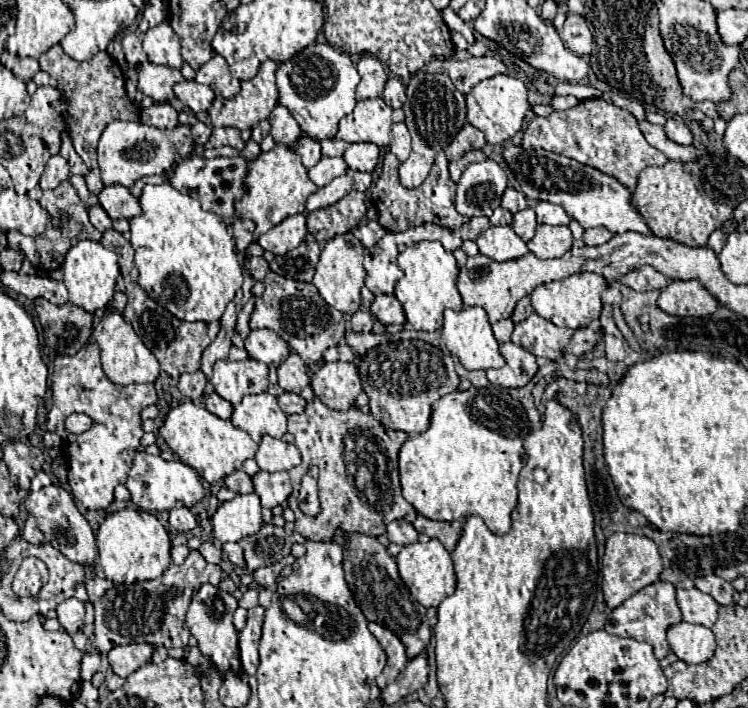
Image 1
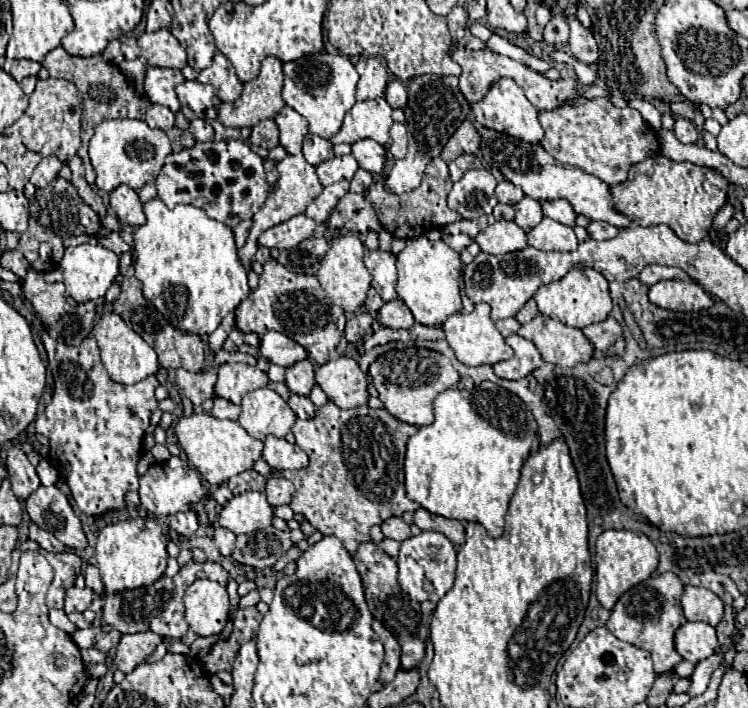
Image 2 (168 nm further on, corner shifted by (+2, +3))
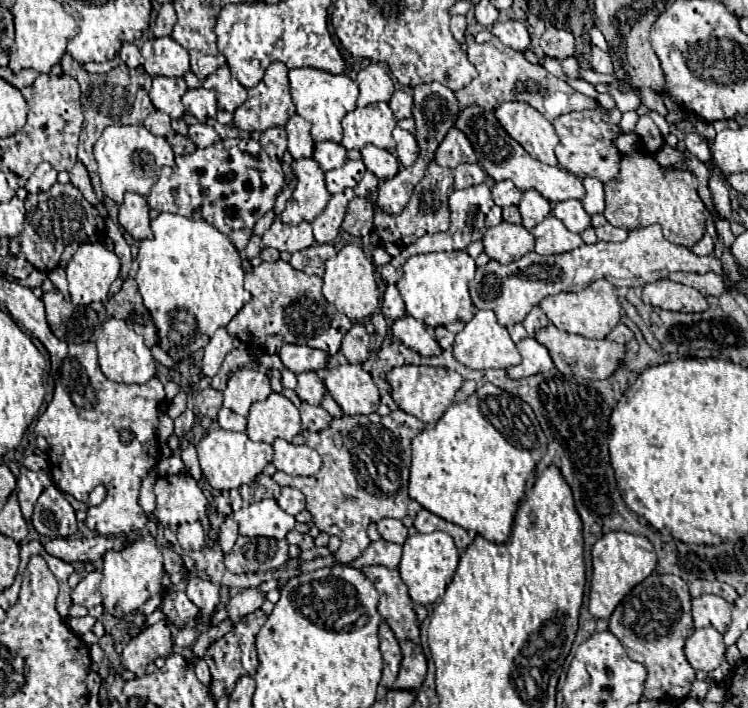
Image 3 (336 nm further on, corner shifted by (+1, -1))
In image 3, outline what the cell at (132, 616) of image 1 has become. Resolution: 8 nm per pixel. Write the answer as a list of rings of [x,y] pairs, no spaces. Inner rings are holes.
[[[168,591],[162,599],[160,611],[166,615],[168,623],[172,623],[174,627],[184,627],[188,621],[192,621],[198,613],[198,609],[194,609],[194,605],[188,601],[184,591]]]

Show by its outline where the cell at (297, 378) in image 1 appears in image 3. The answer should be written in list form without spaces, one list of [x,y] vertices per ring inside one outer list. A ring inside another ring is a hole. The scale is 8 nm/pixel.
[[[304,371],[304,373],[296,375],[296,379],[298,379],[298,385],[294,389],[296,395],[310,405],[318,405],[326,393],[326,387],[320,381],[320,377],[314,371]]]

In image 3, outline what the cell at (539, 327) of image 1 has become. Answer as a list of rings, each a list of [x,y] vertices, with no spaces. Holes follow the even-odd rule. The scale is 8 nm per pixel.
[[[552,323],[548,327],[536,331],[532,337],[550,351],[550,357],[562,375],[574,375],[574,377],[584,377],[584,379],[610,377],[616,371],[616,367],[620,365],[620,359],[624,353],[624,345],[618,345],[618,343],[606,341],[606,339],[588,339],[582,335],[572,335],[572,333],[556,329]]]

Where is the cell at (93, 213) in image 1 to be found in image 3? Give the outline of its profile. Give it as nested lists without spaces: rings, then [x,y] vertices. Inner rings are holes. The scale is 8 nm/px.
[[[78,161],[78,163],[72,167],[72,171],[70,171],[70,183],[82,191],[82,195],[84,195],[84,199],[86,199],[88,203],[92,203],[92,205],[98,205],[98,203],[100,203],[98,197],[94,195],[92,185],[90,185],[90,177],[88,177],[88,173],[86,173],[86,167],[84,167],[80,161]]]

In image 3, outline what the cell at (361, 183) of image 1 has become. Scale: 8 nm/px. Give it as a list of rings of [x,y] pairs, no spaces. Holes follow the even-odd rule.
[[[366,173],[364,177],[362,177],[362,181],[354,187],[354,191],[356,191],[356,195],[358,197],[364,197],[364,199],[372,199],[374,195],[376,195],[376,189],[378,189],[378,177],[374,175],[374,173]]]

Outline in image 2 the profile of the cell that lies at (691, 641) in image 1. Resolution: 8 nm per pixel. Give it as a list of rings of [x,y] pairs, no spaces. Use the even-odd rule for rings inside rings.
[[[685,623],[679,627],[675,635],[677,653],[691,663],[707,659],[717,645],[719,645],[717,633],[707,623]]]

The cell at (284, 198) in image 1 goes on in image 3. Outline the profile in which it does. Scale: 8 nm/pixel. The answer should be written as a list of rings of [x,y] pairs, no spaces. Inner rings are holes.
[[[314,159],[292,161],[296,177],[294,195],[280,213],[280,221],[286,225],[298,225],[302,221],[314,221],[326,207],[330,193],[324,185],[324,171]]]

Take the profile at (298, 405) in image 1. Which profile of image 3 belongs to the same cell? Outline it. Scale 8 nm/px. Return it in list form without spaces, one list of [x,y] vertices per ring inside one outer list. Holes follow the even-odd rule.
[[[308,403],[300,405],[300,417],[302,417],[302,425],[310,431],[326,429],[332,419],[332,415],[328,415],[320,405],[308,405]]]

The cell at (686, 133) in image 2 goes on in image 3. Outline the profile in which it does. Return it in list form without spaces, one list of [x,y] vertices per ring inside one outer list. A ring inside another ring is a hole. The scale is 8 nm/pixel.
[[[686,133],[684,143],[686,143],[686,149],[688,149],[692,155],[696,155],[700,161],[708,163],[708,159],[710,159],[710,149],[708,149],[708,143],[706,143],[698,133]]]

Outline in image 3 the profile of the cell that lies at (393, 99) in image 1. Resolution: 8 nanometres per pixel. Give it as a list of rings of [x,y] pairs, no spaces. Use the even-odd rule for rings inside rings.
[[[394,91],[392,99],[390,99],[390,109],[394,111],[396,119],[404,119],[412,115],[412,95],[408,91]]]

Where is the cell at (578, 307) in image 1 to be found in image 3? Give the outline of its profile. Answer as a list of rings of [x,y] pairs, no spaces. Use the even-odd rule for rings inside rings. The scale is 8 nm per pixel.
[[[598,279],[590,283],[586,289],[578,293],[556,293],[542,299],[540,309],[546,317],[566,333],[578,333],[590,339],[604,339],[610,329],[614,329],[620,321],[620,301],[616,295],[616,287],[606,279]]]

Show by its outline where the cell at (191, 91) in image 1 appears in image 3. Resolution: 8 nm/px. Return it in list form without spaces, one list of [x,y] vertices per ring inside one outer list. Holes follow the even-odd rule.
[[[204,87],[188,89],[182,97],[182,103],[188,113],[192,113],[200,123],[206,123],[210,117],[216,117],[216,95]]]

